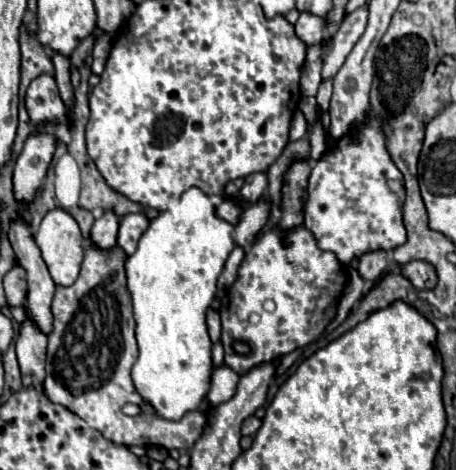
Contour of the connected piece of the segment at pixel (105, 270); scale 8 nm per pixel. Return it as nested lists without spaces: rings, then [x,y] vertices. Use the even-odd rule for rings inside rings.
[[[91,240],[83,246],[85,258],[79,278],[69,286],[57,286],[51,312],[53,332],[47,346],[47,376],[43,388],[47,396],[81,416],[89,426],[99,430],[107,440],[123,446],[161,446],[191,450],[205,430],[209,410],[187,412],[181,420],[165,420],[145,404],[145,412],[125,416],[121,408],[127,402],[141,404],[141,396],[133,392],[131,368],[137,360],[137,338],[133,306],[127,290],[123,248],[99,248]]]

